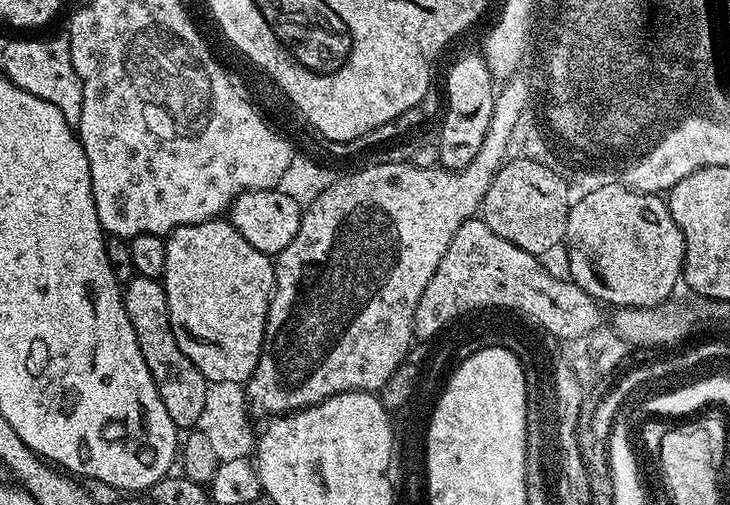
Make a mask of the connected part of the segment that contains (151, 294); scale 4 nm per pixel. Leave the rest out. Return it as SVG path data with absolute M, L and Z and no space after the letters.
M135 275L123 285L122 291L126 314L130 314L130 326L134 326L134 334L138 338L140 356L146 358L150 378L154 378L158 398L162 398L162 406L166 406L170 422L174 422L177 430L195 429L205 407L209 380L200 373L198 366L194 366L194 362L190 362L190 358L186 358L186 354L182 354L182 346L178 346L178 338L174 338L163 283Z

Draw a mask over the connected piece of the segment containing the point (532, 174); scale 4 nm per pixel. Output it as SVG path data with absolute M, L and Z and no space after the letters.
M509 159L500 165L490 182L490 190L486 190L482 218L486 226L498 234L498 238L506 238L506 242L526 250L532 256L543 257L543 251L549 245L562 239L565 227L564 185L555 178L540 178L538 160Z

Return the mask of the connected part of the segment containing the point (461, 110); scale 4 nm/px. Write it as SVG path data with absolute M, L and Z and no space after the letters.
M483 55L464 56L456 65L447 69L450 83L442 88L443 95L448 96L444 110L448 114L446 125L439 127L440 160L443 167L451 170L465 168L482 150L486 130L494 110L494 74L486 66Z

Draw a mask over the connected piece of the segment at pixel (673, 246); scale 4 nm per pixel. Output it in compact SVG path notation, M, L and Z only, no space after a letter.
M621 187L604 188L604 191L596 192L595 195L588 196L583 204L575 208L571 216L571 228L569 228L569 240L571 240L572 251L567 254L568 262L567 275L573 284L578 285L586 294L590 294L601 305L612 304L616 308L655 308L667 301L668 296L676 288L676 283L681 283L684 275L684 235L682 230L678 230L678 222L670 214L665 197L651 192L621 191Z

